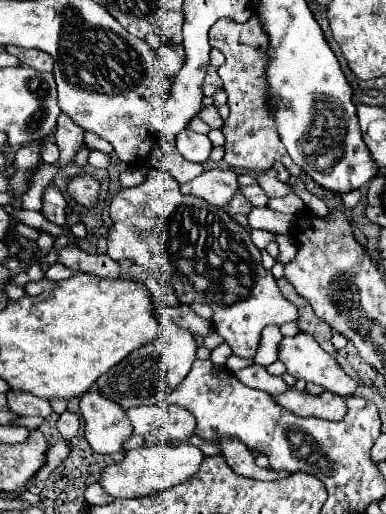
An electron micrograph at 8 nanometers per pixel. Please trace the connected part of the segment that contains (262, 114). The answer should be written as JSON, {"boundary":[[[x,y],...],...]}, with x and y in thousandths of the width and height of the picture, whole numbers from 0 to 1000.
{"boundary":[[[648,31],[648,39],[632,47],[596,43],[585,35],[565,39],[544,54],[544,89],[565,93],[585,109],[585,121],[565,132],[565,148],[575,152],[575,171],[591,187],[591,210],[596,210],[596,226],[580,233],[580,245],[575,245],[575,261],[585,265],[580,315],[611,327],[637,327],[663,335],[684,335],[705,327],[710,315],[731,315],[756,342],[777,342],[782,331],[772,331],[772,323],[741,300],[741,288],[720,268],[710,233],[699,230],[699,214],[689,206],[694,70],[679,58],[674,39],[663,31]]]}

